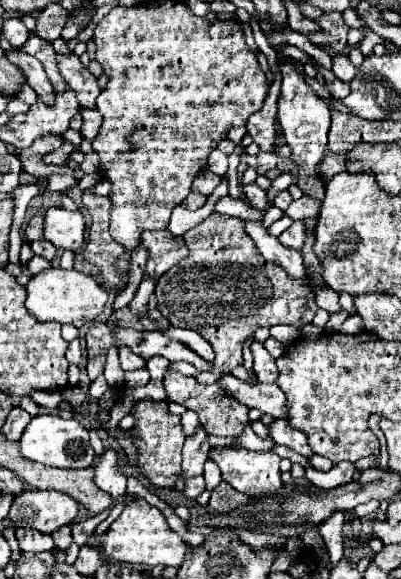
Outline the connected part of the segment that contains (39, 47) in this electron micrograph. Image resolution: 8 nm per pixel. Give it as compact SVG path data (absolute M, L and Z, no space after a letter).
M31 35L29 37L29 41L21 47L21 51L23 53L27 53L27 55L31 55L31 57L35 57L35 59L39 59L41 63L43 63L43 67L45 67L45 73L47 73L47 77L53 81L57 81L57 79L63 79L63 77L59 77L59 69L57 69L57 65L55 65L55 51L53 51L53 47L49 45L49 41L45 41L45 39L41 39L41 37L37 37L37 35Z

